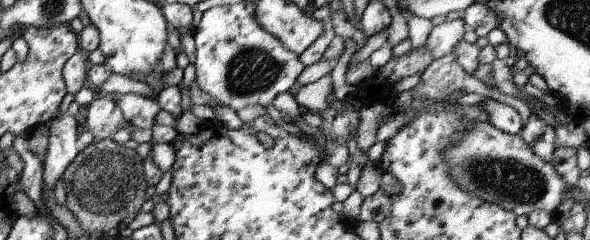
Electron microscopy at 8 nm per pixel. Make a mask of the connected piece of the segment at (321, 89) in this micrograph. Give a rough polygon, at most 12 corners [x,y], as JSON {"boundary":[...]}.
{"boundary":[[327,74],[310,84],[296,81],[289,92],[298,105],[322,113],[333,93]]}

